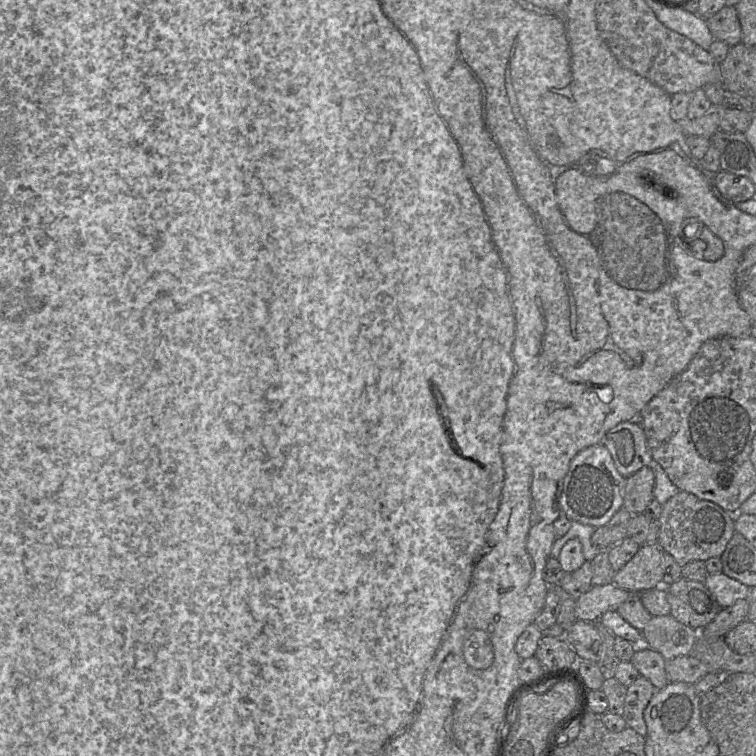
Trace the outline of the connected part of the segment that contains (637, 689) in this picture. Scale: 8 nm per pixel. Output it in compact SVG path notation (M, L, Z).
M639 676L627 687L622 717L627 727L632 728L643 737L647 735L644 711L656 691L653 684L643 676Z

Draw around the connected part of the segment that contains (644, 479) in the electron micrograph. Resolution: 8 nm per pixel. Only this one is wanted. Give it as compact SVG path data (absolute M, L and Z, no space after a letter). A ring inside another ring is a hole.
M649 466L626 479L623 508L631 515L642 514L654 499L654 473Z

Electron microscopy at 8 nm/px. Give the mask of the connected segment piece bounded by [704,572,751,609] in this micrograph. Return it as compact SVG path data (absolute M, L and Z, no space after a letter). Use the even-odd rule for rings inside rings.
M722 572L708 574L704 583L714 595L720 609L730 607L740 600L750 600L751 589Z

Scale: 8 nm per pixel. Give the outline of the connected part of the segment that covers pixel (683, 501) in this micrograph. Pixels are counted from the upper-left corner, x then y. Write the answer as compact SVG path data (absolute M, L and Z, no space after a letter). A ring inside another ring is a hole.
M679 491L662 506L658 519L656 543L664 553L671 555L680 567L691 561L720 558L735 533L735 515L710 501Z

